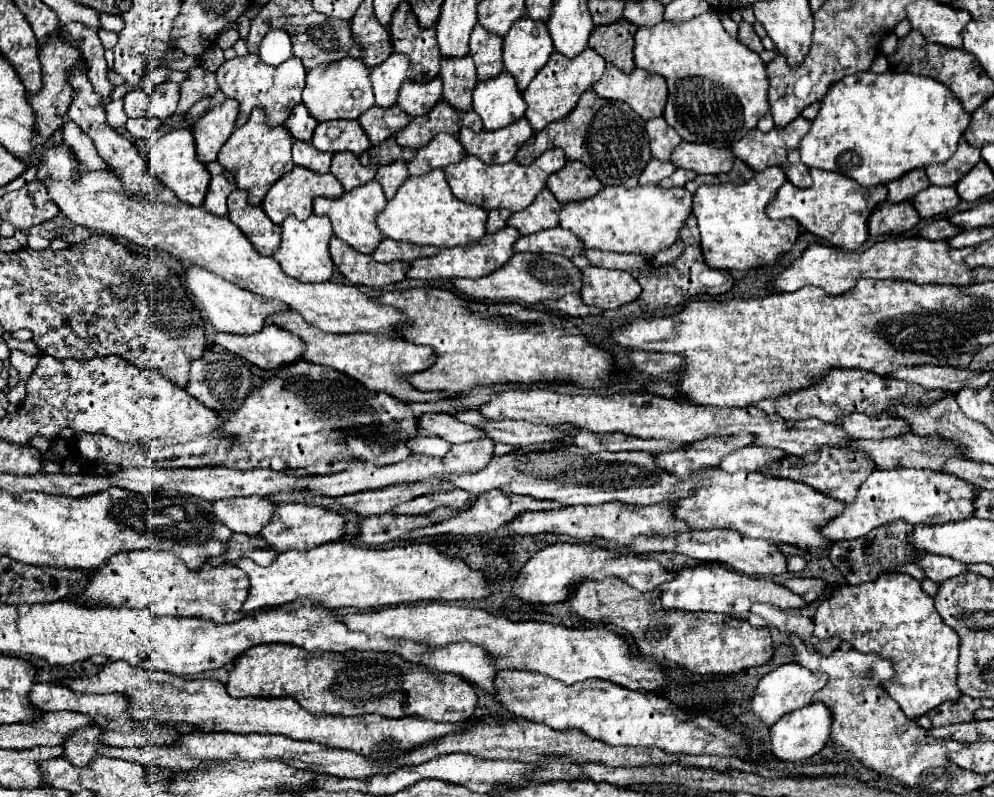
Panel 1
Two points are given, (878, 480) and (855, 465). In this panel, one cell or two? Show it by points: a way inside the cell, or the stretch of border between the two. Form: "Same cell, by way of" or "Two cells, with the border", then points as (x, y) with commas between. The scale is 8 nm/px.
Two cells, with the border (846, 504), (856, 501), (861, 485), (878, 468)

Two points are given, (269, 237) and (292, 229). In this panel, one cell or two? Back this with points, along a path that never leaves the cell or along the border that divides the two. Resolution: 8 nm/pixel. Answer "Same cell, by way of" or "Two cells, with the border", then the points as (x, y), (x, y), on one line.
Two cells, with the border (273, 256), (277, 252), (277, 249), (281, 244), (281, 226)

